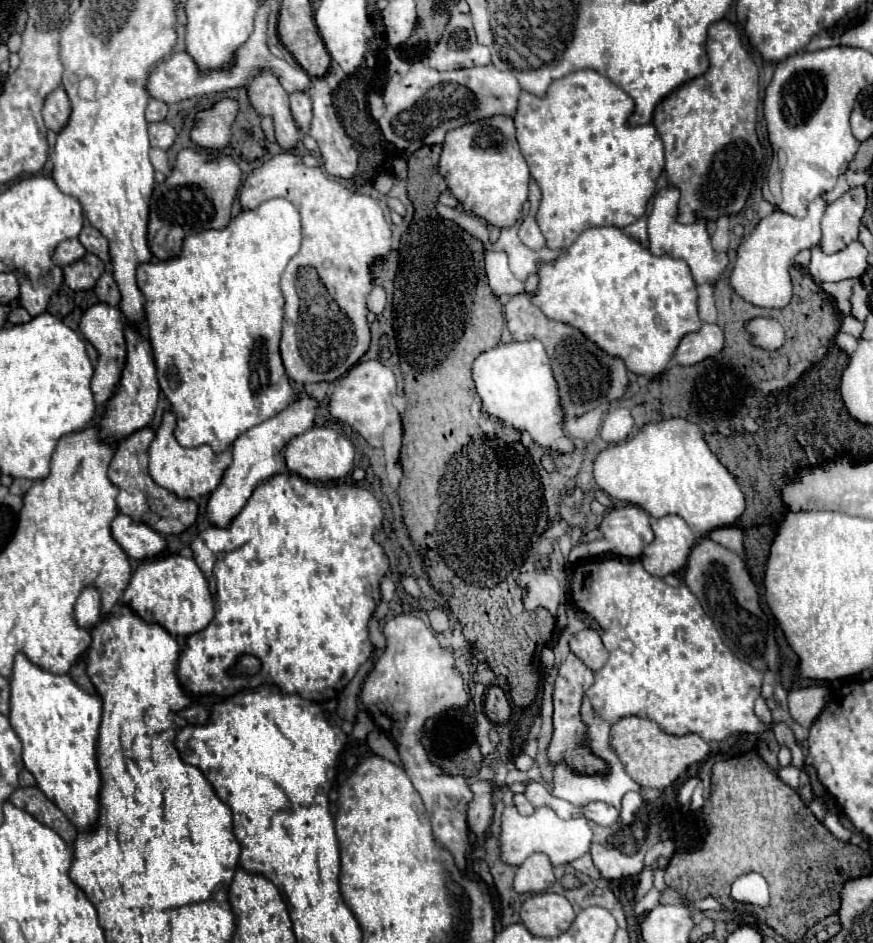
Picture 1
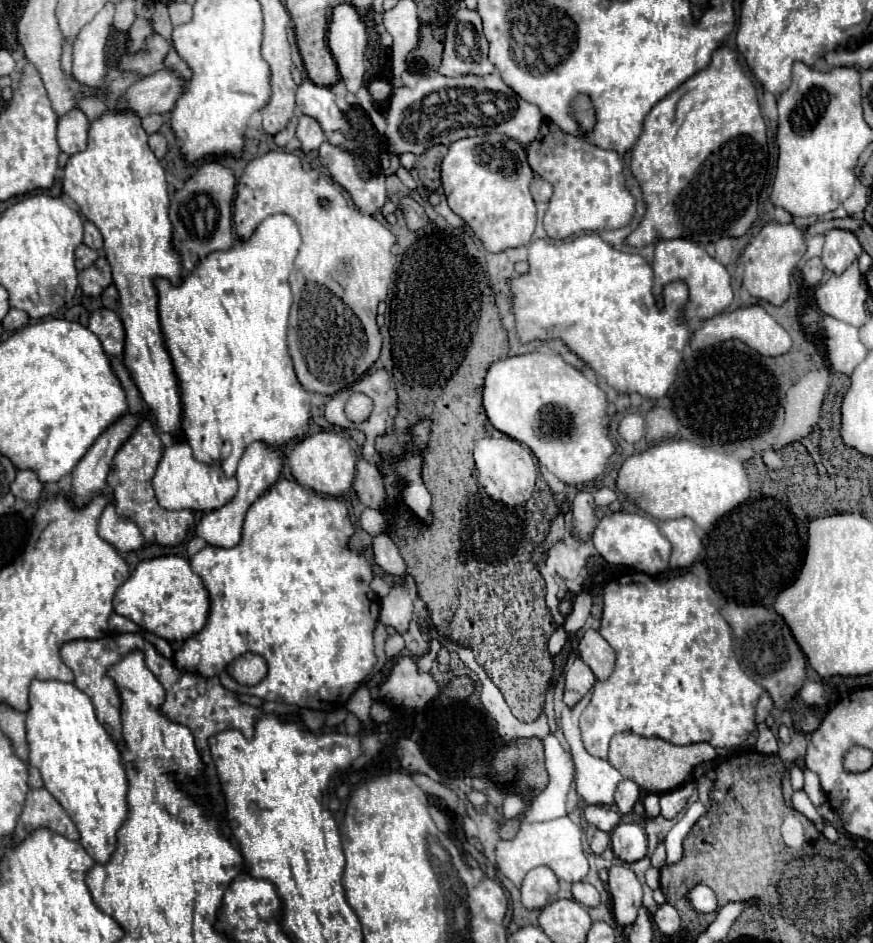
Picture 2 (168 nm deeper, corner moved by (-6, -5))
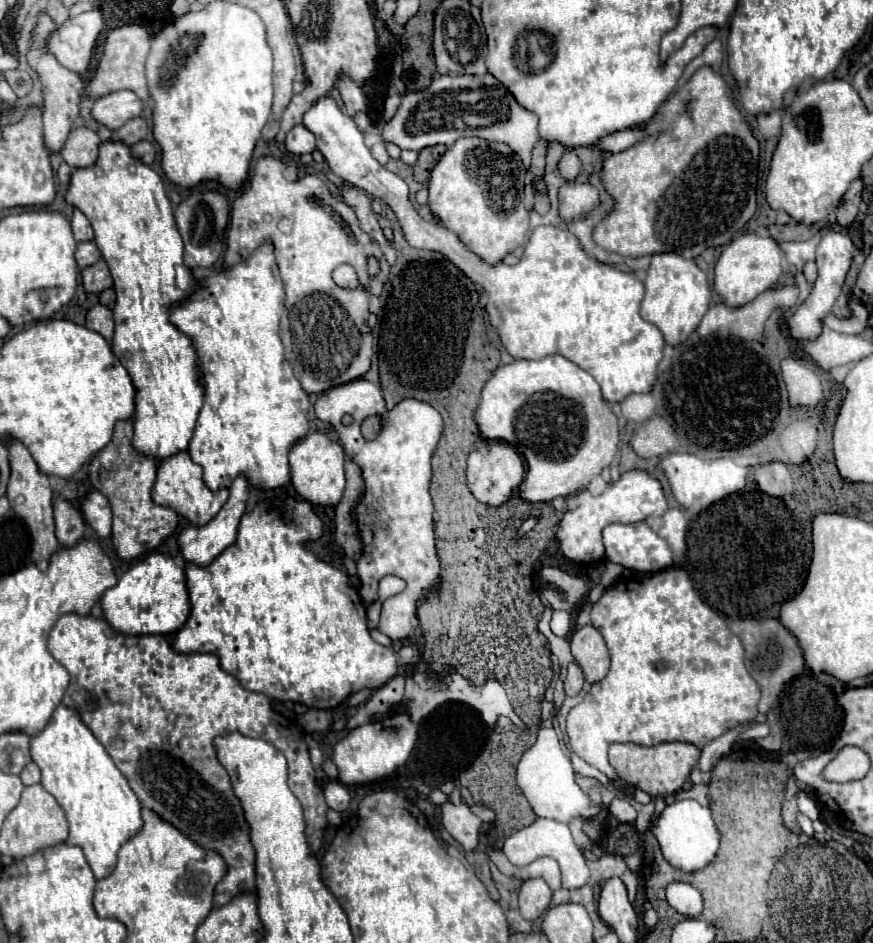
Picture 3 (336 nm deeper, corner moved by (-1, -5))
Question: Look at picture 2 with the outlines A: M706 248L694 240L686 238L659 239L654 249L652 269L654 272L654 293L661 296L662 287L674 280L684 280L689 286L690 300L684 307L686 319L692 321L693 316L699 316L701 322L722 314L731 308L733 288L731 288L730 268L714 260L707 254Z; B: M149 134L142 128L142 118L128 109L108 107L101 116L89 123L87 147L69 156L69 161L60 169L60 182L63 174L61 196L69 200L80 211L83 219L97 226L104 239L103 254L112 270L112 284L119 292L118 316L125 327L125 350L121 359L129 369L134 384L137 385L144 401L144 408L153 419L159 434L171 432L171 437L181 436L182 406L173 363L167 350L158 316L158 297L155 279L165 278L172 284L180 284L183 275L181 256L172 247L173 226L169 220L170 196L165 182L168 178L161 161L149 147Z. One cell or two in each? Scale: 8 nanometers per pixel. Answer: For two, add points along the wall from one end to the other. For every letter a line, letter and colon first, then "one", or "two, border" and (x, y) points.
A: one
B: one

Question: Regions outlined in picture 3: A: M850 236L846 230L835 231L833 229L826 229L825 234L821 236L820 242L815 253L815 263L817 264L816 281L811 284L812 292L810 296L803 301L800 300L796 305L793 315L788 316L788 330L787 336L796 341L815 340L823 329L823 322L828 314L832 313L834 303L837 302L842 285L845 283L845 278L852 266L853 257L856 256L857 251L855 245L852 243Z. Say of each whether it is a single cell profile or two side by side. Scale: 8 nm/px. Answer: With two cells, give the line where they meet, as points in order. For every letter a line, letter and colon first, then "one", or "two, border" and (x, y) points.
A: one

